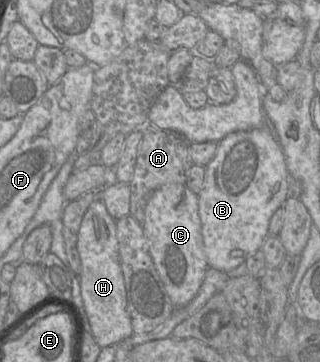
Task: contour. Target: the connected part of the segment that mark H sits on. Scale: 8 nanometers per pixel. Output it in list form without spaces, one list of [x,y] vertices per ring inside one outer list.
[[[98,198],[87,209],[78,232],[77,249],[81,259],[80,287],[84,309],[97,344],[116,346],[133,334],[127,295],[119,260],[116,220]]]

